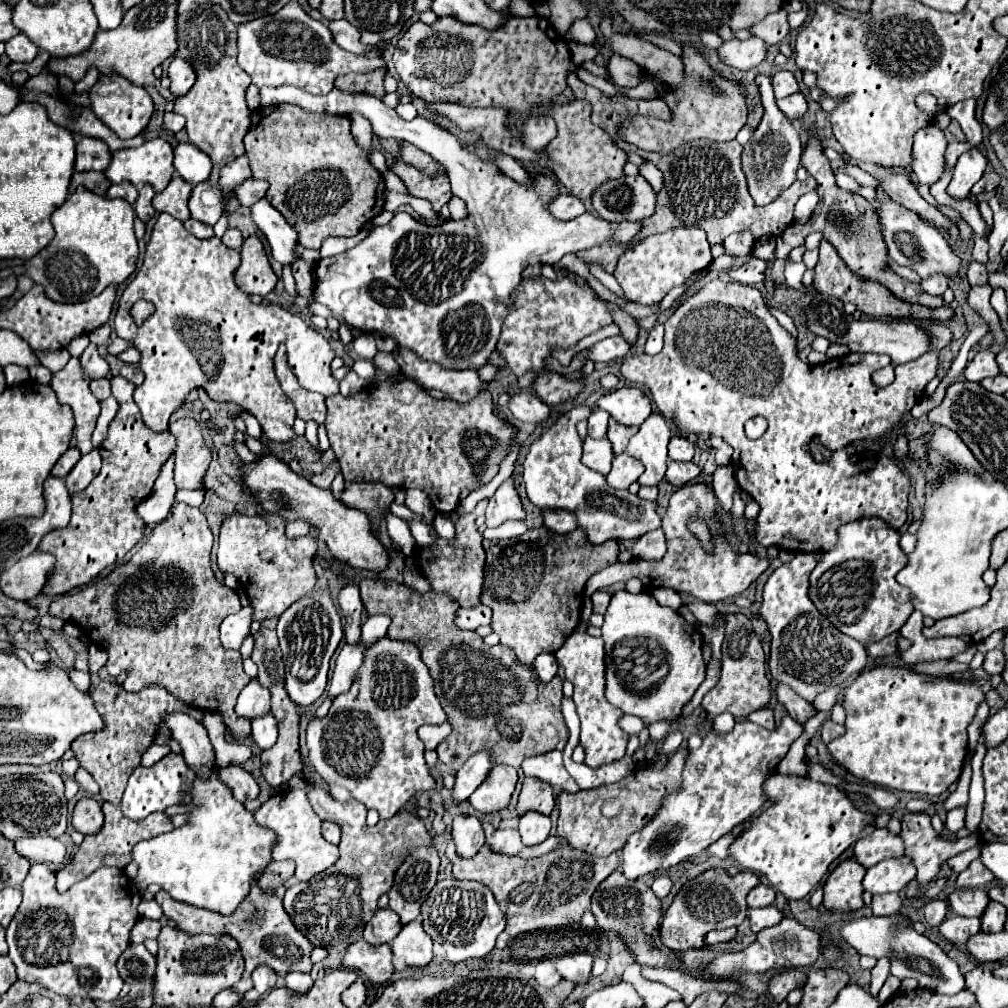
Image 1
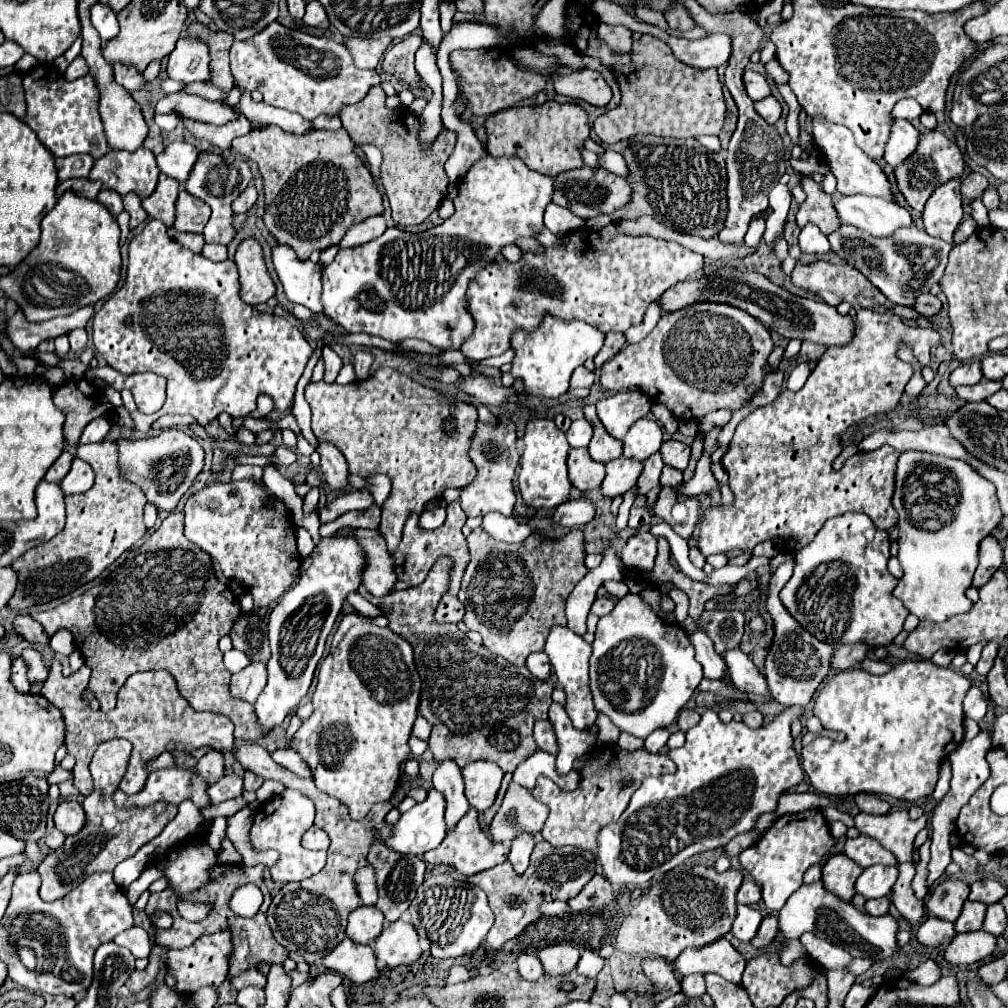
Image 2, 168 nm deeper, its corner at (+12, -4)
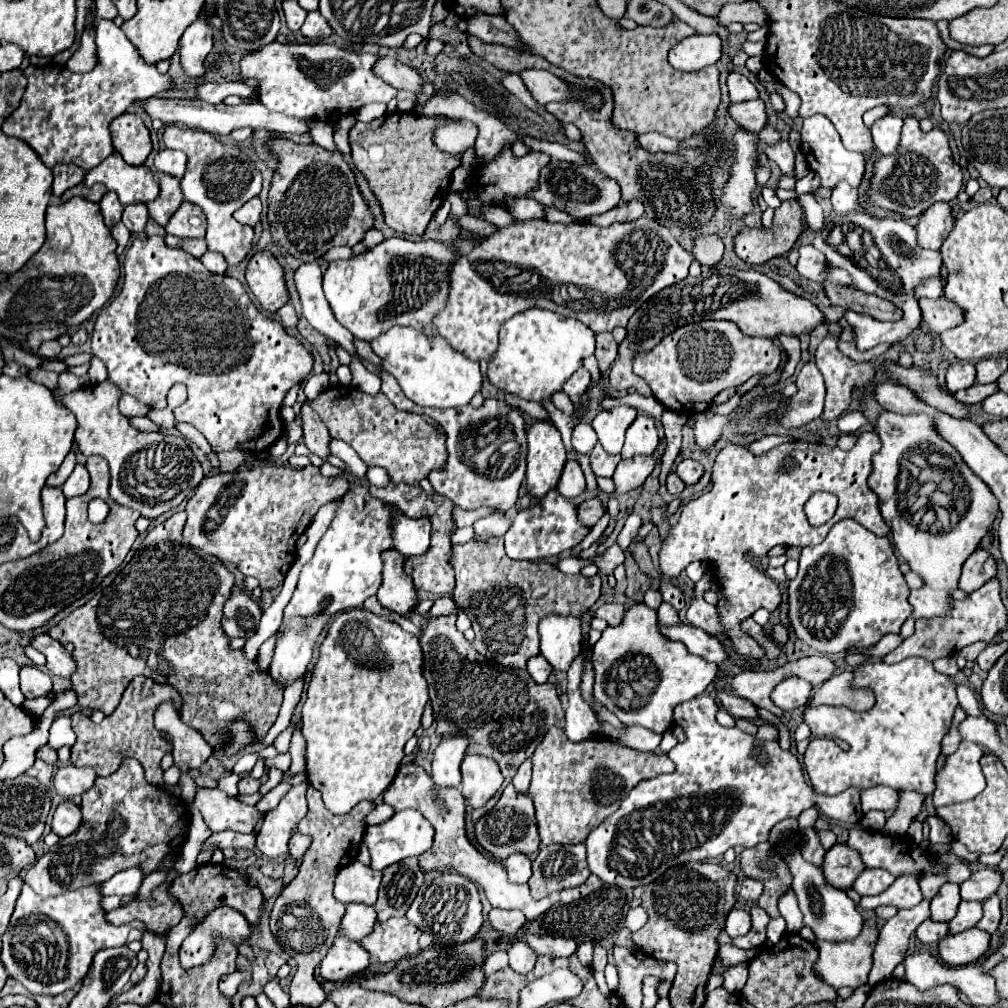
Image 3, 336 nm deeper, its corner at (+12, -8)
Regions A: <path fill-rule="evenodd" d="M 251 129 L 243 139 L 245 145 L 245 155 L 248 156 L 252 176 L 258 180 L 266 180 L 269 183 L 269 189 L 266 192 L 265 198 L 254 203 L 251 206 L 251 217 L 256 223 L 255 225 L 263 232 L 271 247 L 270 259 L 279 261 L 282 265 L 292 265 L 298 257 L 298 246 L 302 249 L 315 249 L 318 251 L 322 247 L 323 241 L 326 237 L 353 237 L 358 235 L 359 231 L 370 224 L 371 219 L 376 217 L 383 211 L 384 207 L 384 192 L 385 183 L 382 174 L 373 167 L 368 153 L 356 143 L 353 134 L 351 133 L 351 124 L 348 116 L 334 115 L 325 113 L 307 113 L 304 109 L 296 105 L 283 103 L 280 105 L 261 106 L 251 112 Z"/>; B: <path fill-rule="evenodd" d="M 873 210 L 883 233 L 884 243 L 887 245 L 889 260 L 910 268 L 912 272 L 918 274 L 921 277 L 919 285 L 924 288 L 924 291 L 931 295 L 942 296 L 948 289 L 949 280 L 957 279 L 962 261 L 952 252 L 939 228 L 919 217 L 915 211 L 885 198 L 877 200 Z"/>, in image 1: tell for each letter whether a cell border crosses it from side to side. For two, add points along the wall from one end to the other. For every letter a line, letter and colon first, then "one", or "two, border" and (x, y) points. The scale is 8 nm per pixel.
A: two, border (265, 197), (296, 231), (299, 245)
B: two, border (921, 278), (939, 273), (949, 279)

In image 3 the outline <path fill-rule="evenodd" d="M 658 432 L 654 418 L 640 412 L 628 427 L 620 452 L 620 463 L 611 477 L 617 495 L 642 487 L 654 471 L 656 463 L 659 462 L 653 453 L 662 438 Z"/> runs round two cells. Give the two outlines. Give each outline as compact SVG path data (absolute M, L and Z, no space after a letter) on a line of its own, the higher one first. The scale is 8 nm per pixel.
M639 412L625 433L625 442L620 452L621 459L635 455L653 455L662 438L658 432L654 418Z
M635 455L621 459L614 475L611 477L615 484L616 494L626 494L630 490L642 487L643 483L654 471L657 457L653 455Z

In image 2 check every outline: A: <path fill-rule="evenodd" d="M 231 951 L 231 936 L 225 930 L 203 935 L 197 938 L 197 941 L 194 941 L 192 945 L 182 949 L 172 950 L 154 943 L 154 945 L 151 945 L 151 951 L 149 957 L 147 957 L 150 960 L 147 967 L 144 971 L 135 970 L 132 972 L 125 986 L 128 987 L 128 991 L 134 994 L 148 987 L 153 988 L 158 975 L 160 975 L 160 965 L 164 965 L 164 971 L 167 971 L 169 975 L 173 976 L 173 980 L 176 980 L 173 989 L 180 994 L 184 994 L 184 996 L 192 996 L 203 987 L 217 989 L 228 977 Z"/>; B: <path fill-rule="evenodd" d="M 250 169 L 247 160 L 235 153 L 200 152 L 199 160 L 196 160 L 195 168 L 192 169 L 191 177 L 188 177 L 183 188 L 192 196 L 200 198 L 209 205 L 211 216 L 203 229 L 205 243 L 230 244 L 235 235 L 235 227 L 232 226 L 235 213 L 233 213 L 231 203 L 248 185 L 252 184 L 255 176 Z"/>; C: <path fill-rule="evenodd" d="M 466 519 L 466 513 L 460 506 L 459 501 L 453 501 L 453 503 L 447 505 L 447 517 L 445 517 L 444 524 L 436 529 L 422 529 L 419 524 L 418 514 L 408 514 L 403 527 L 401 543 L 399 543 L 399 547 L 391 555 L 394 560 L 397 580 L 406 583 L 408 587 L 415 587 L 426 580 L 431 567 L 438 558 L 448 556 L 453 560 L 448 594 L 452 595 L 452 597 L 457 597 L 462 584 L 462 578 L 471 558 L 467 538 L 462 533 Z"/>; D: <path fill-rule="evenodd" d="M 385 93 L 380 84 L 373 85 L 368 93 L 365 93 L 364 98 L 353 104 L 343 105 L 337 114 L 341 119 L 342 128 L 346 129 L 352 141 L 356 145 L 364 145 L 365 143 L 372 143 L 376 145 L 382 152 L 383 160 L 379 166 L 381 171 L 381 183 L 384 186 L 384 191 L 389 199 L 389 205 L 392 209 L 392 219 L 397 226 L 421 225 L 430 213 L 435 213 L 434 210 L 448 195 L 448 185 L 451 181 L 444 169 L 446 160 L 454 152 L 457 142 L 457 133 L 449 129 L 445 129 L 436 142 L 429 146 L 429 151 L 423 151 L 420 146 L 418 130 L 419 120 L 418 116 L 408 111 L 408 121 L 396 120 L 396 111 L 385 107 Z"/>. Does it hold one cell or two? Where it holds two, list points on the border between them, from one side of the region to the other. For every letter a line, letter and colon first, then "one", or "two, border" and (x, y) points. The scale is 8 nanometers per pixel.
A: one
B: one
C: one
D: one

